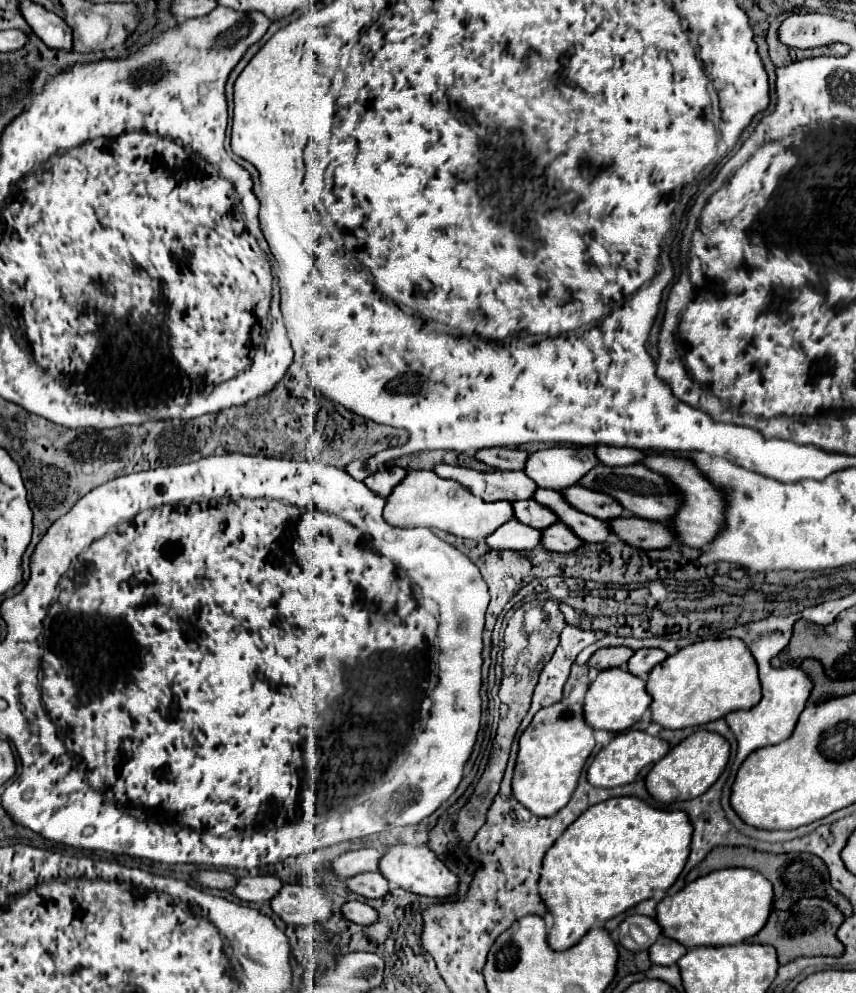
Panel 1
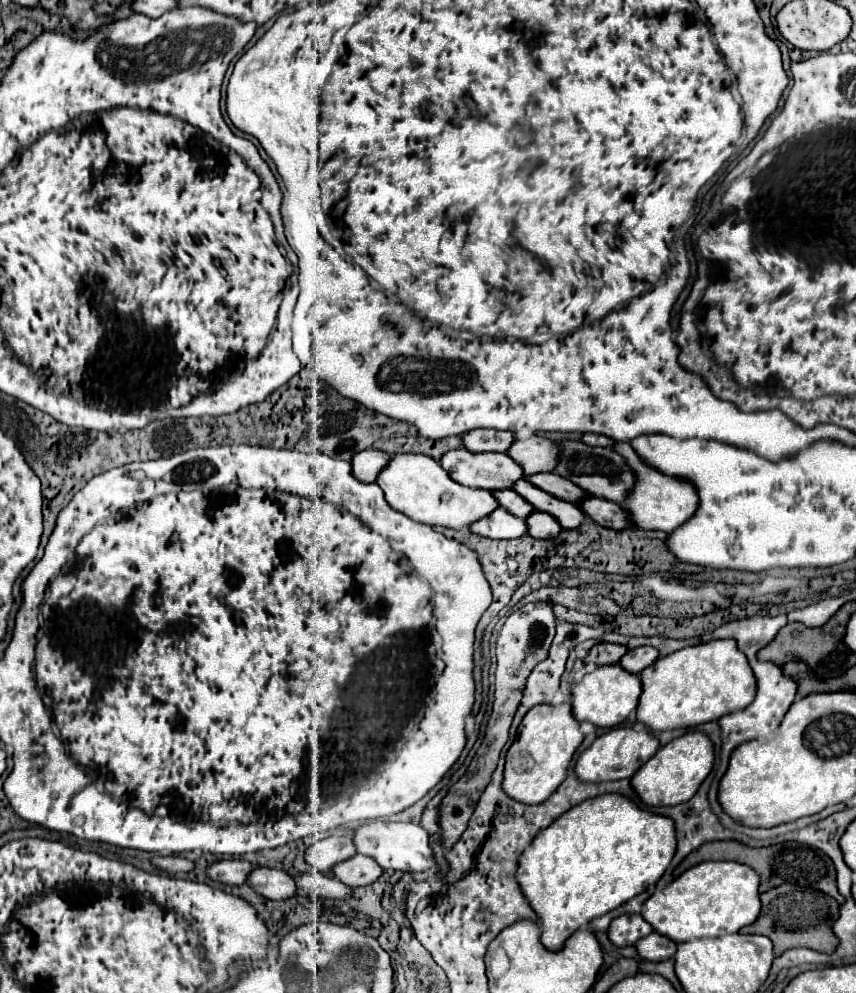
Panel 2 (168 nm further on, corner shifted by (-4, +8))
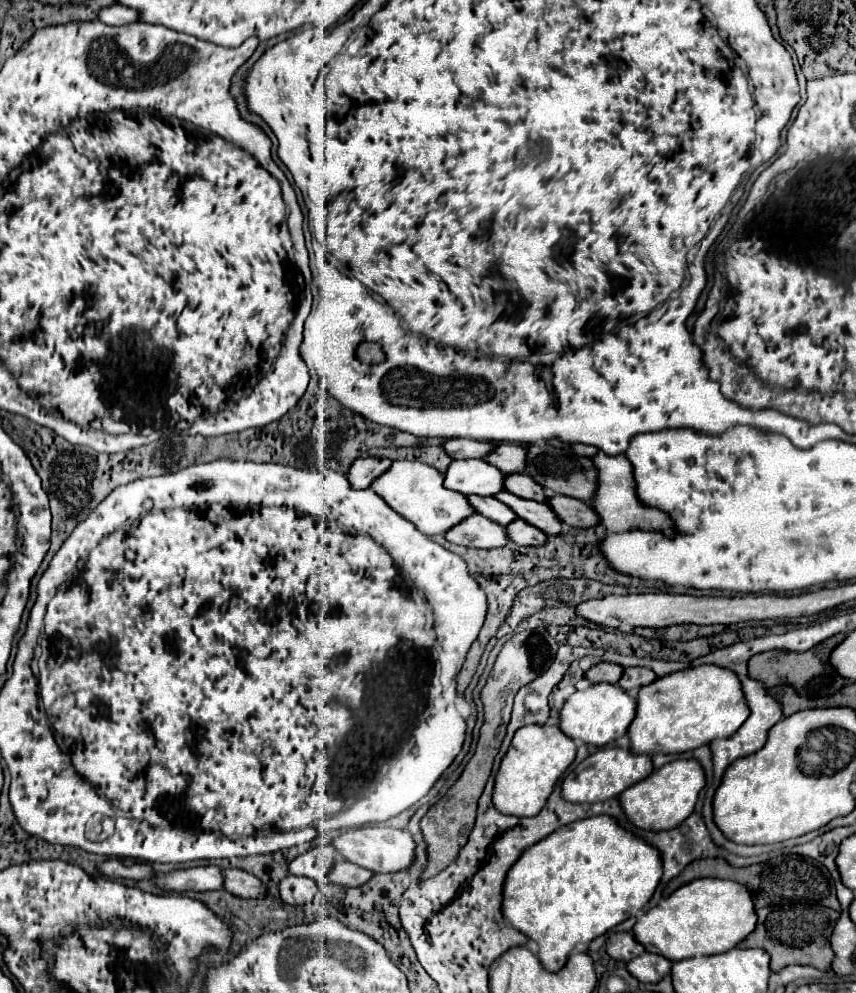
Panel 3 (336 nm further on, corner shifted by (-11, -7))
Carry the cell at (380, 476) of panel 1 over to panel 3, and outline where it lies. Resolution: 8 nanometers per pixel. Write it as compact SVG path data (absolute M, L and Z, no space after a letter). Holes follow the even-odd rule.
M373 456L357 458L347 472L347 480L353 488L369 488L371 482L377 476L381 476L389 466L391 466L389 458L373 458Z

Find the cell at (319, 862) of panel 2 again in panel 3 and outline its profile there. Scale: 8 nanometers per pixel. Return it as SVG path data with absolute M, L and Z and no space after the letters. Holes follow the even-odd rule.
M317 844L309 848L305 854L297 856L289 864L289 874L307 876L315 880L319 886L327 884L327 870L333 866L337 852L331 844Z

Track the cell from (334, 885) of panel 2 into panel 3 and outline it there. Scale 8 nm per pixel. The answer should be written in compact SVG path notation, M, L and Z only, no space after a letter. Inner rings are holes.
M289 874L279 882L279 896L285 904L307 904L315 902L317 896L321 900L321 890L311 878L299 878Z

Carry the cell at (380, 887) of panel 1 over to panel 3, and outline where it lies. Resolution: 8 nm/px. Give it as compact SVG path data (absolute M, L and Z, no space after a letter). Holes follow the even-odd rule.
M335 860L331 872L329 872L329 880L335 884L343 884L343 886L361 886L367 882L367 878L371 878L373 874L365 868L359 868L347 860Z

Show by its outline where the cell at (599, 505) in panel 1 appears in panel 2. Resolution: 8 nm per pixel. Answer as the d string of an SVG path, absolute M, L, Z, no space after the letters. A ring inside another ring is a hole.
M538 473L538 475L532 475L532 477L526 477L530 483L534 483L536 487L544 489L546 493L554 495L554 497L560 497L564 501L570 501L570 503L580 503L588 497L588 493L584 493L584 489L572 485L572 481L556 475L556 473Z

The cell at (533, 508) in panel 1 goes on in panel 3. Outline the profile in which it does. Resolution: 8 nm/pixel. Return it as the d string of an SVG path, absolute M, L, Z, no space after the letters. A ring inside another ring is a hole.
M467 496L467 502L471 504L471 508L475 508L477 514L481 514L489 520L495 520L501 526L507 526L509 522L515 520L515 512L511 512L511 508L503 506L493 496Z

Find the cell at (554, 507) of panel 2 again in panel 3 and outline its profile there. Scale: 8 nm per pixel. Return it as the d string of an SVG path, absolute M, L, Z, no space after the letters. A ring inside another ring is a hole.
M507 490L499 492L499 496L495 496L495 498L501 500L503 504L507 504L517 514L517 518L523 518L525 522L533 524L547 536L555 536L563 530L563 524L557 520L557 516L551 512L551 508L547 504L541 504L535 500L523 500L515 494L509 494Z

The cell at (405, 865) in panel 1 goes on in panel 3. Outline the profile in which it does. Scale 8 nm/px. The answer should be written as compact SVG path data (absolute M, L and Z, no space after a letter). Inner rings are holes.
M361 826L351 828L335 838L331 838L333 848L349 862L377 874L377 872L397 872L405 870L413 862L415 842L407 830L395 830L387 826Z

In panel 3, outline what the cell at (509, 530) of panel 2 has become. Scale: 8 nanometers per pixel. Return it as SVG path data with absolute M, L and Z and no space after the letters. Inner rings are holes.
M479 514L467 516L467 520L455 524L455 528L445 534L445 538L453 544L471 548L499 548L509 542L507 532L501 524Z

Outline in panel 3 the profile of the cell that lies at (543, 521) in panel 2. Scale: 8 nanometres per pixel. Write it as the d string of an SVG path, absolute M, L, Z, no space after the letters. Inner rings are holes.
M515 518L515 522L507 524L505 528L507 528L509 540L519 546L541 546L547 542L547 536L539 528L527 524L521 518Z

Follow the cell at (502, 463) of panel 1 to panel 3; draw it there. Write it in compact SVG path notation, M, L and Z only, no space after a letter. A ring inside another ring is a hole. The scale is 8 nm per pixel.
M447 440L443 444L443 450L453 460L485 458L491 452L491 448L493 448L493 444L489 444L489 442L477 442L477 440Z

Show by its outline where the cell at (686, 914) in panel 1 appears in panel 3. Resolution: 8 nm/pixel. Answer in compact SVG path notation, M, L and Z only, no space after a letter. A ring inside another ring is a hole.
M699 878L683 884L655 908L645 912L633 926L633 936L647 952L677 962L703 954L721 954L735 948L753 932L755 922L757 916L745 886L733 880Z

